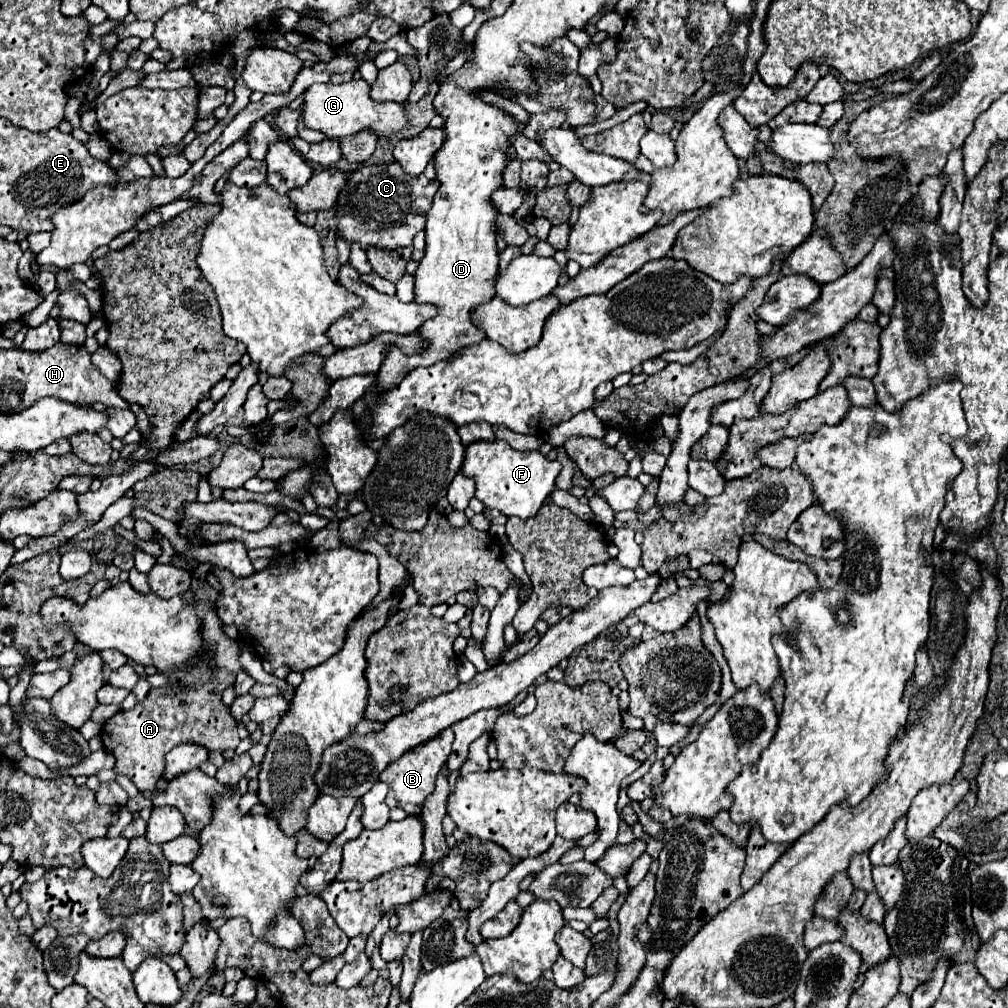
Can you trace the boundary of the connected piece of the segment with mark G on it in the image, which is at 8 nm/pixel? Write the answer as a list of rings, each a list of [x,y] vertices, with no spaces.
[[[352,79],[342,85],[332,83],[316,83],[306,89],[306,101],[302,109],[304,121],[308,129],[324,133],[328,139],[344,139],[354,137],[360,129],[372,129],[380,139],[390,137],[402,129],[410,127],[410,119],[406,117],[406,109],[400,103],[376,103],[370,97],[370,85],[364,79]]]

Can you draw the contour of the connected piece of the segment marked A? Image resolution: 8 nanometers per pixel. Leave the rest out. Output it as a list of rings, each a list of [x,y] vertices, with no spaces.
[[[190,591],[184,593],[184,599],[194,603],[198,617],[204,621],[204,637],[216,649],[216,657],[214,657],[216,677],[210,681],[208,673],[202,667],[192,669],[190,673],[174,671],[168,675],[170,683],[166,687],[150,689],[148,697],[140,701],[136,707],[128,711],[120,711],[114,717],[110,717],[102,725],[102,733],[100,733],[104,747],[116,757],[114,771],[118,775],[126,775],[140,789],[140,793],[156,789],[158,779],[164,775],[164,761],[166,761],[164,757],[172,747],[184,745],[184,743],[196,743],[206,747],[208,751],[224,753],[226,749],[236,749],[240,743],[236,721],[230,709],[220,699],[222,691],[234,683],[236,673],[240,671],[238,641],[232,641],[230,637],[224,635],[222,623],[210,605],[206,603],[198,605]]]

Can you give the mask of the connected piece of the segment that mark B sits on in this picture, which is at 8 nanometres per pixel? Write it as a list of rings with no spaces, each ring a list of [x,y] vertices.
[[[444,729],[438,737],[430,739],[428,743],[418,745],[416,749],[404,753],[400,759],[392,761],[380,773],[380,781],[388,783],[388,787],[390,787],[390,791],[386,795],[386,805],[388,807],[398,807],[398,809],[406,811],[408,815],[420,815],[422,807],[424,807],[424,801],[428,799],[428,795],[436,787],[436,777],[438,777],[440,769],[444,767],[448,755],[452,753],[452,741],[454,741],[452,729]]]

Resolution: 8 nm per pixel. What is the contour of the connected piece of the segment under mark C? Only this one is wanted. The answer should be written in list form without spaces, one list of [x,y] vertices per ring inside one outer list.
[[[432,161],[420,177],[406,175],[396,163],[360,167],[350,175],[348,185],[338,197],[338,235],[348,243],[358,241],[362,247],[410,247],[414,235],[426,227],[426,215],[438,189],[438,179],[434,175]]]

